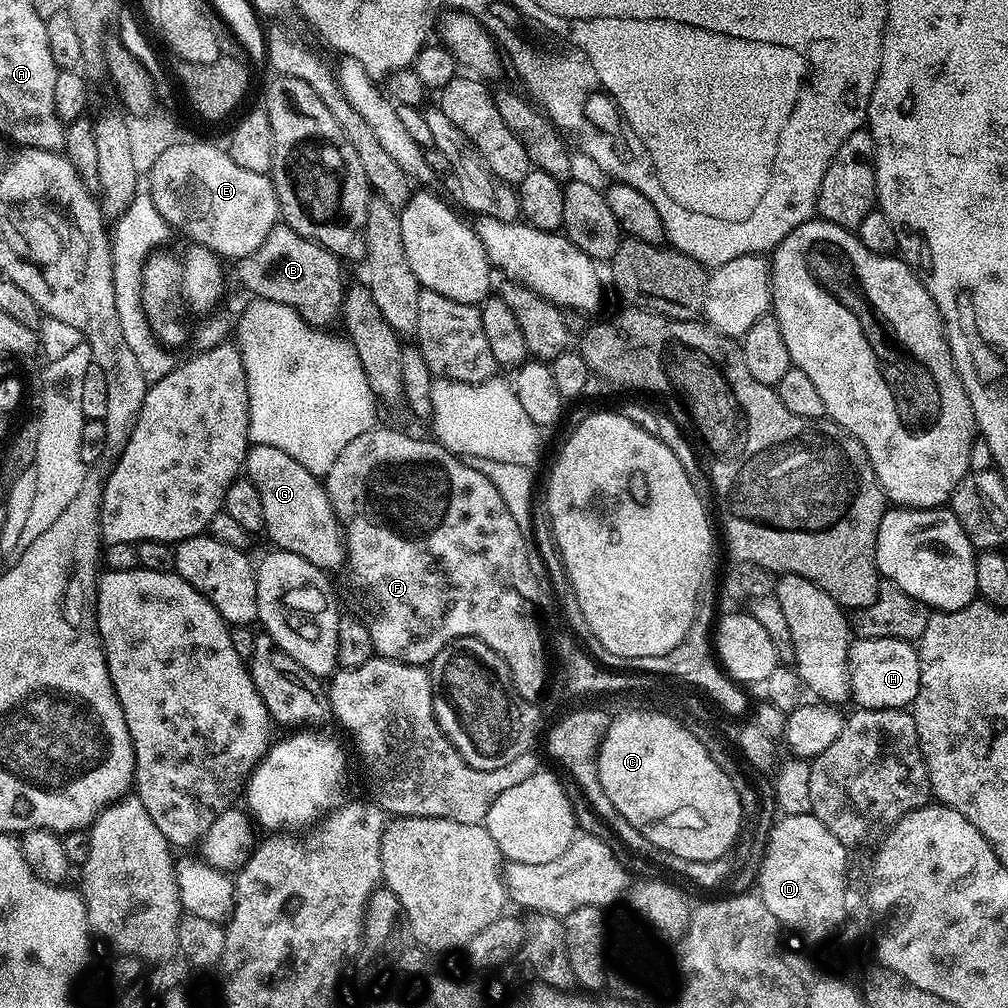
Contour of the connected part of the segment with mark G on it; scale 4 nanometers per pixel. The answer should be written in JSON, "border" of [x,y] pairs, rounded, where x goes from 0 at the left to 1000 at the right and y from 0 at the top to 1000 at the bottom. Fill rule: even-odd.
{"border":[[[263,440],[247,443],[244,472],[252,478],[252,482],[256,482],[262,511],[261,527],[266,528],[277,547],[296,550],[296,554],[304,554],[304,558],[320,563],[326,569],[332,568],[332,563],[342,563],[341,526],[331,510],[325,485],[318,473],[308,470],[308,466],[304,466],[300,458],[292,458],[288,450]]]}

